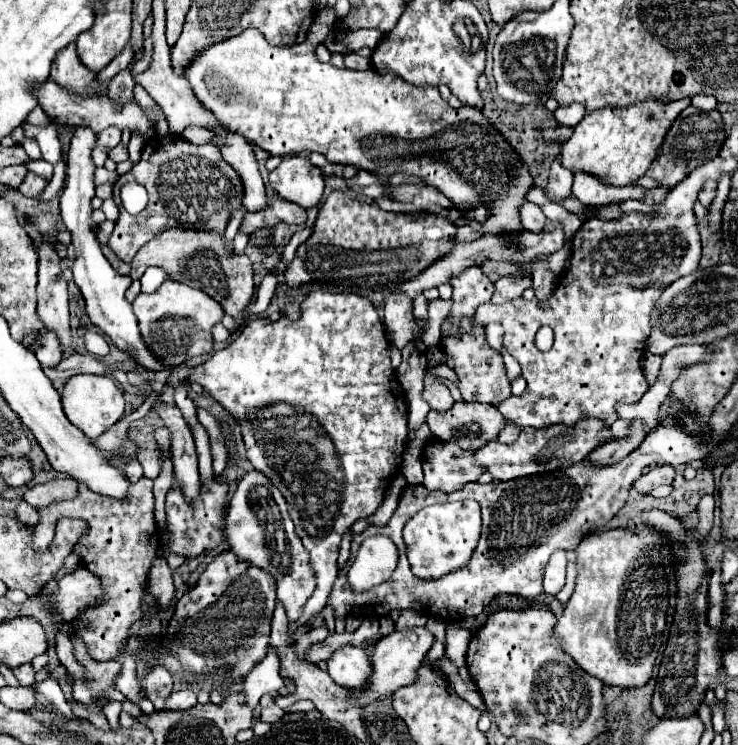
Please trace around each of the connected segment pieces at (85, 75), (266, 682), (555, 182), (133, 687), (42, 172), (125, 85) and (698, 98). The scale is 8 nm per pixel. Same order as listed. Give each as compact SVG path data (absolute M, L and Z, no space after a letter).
M73 43L73 47L65 47L65 51L53 59L51 79L69 91L87 91L87 87L95 81L95 73L91 73L81 59L77 59L77 49Z
M269 651L267 657L257 663L257 667L243 681L243 693L247 695L245 705L255 709L263 695L279 691L281 687L283 679L279 675L279 657L275 655L275 651Z
M555 161L551 165L551 177L545 187L549 201L561 205L567 197L571 197L571 185L573 185L573 173L567 171L559 161Z
M126 654L124 656L121 673L115 681L115 686L125 695L125 699L135 703L141 711L153 711L153 703L147 697L141 697L141 687L139 687L139 681L135 677L133 655Z
M41 159L39 161L28 161L26 163L29 171L34 172L35 174L45 177L45 179L50 180L52 178L52 173L54 166Z
M123 69L107 85L107 97L113 101L115 107L123 107L125 103L133 101L133 87L135 87L135 81L131 77L131 69Z
M695 95L691 99L691 105L701 111L711 111L717 107L717 104L715 97L709 95Z

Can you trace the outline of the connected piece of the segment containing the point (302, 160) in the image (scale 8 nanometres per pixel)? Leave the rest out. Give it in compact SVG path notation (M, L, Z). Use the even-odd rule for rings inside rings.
M307 155L283 157L281 165L271 171L269 183L273 191L303 209L315 207L323 197L323 175L321 169L311 165Z

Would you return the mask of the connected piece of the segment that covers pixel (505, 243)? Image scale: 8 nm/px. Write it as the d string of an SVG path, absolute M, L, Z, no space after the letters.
M547 221L544 229L554 230L541 232L540 234L535 234L527 230L523 230L520 235L513 235L511 233L498 233L495 235L484 234L481 235L477 241L471 241L471 243L457 243L455 249L451 251L451 255L447 255L447 259L443 257L441 263L435 261L435 263L429 267L429 271L425 269L421 275L417 275L417 279L403 283L403 285L401 285L401 291L407 293L409 297L417 297L417 295L421 295L425 289L431 289L431 287L437 287L437 285L441 285L441 283L447 283L447 279L451 279L453 275L459 275L459 271L467 269L469 265L473 265L473 263L475 263L475 265L481 265L481 263L487 261L487 259L521 264L530 262L538 255L541 255L541 253L555 253L555 251L559 251L565 242L561 223L559 221Z

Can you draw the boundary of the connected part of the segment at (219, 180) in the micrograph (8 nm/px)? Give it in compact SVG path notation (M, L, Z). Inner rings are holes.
M155 135L153 139L149 139L149 143L145 143L141 161L113 185L113 199L119 205L121 215L115 221L115 231L109 239L109 247L119 259L131 263L135 253L147 241L169 227L223 233L231 219L231 213L241 207L241 195L241 177L233 171L233 167L229 167L229 163L223 161L219 149L213 143L191 145L177 135L165 139ZM129 181L137 181L149 191L149 207L139 217L129 215L119 199L119 187Z

